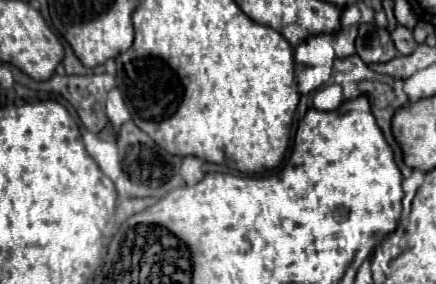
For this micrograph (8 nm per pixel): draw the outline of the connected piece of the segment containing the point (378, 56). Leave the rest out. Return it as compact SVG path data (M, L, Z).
M361 23L357 35L357 55L369 63L387 63L397 57L397 49L389 37L387 29L375 23Z

